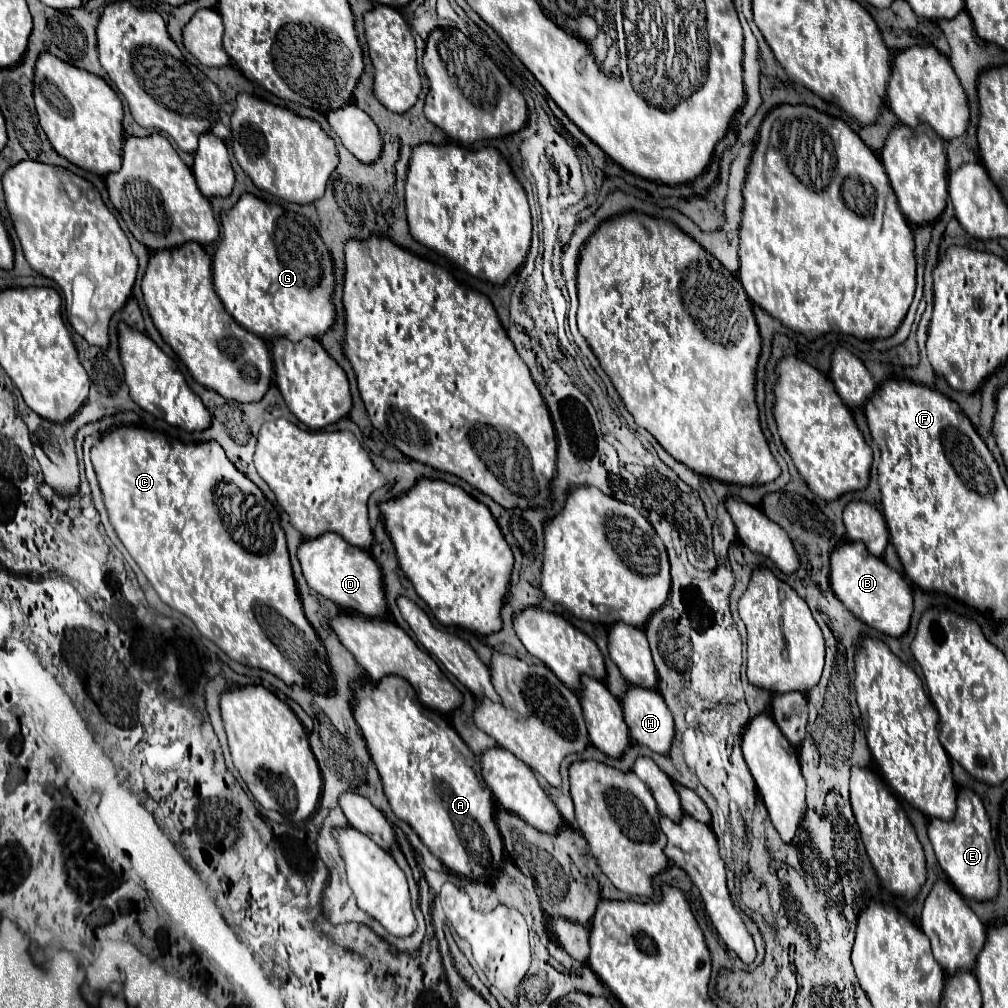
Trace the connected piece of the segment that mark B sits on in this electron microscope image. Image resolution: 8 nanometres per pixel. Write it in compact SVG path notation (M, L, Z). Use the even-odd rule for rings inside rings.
M862 541L842 543L830 557L830 585L836 597L850 609L862 623L868 627L890 635L900 637L908 631L912 617L912 587L892 567L888 567L880 557L874 557L866 551Z

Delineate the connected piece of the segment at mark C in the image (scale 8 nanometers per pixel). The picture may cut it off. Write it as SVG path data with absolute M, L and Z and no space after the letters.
M118 427L92 447L92 463L120 541L166 605L190 617L196 629L214 641L230 659L264 669L286 685L310 683L308 689L314 693L334 693L326 649L318 641L318 635L314 635L298 597L278 511L228 461L216 441L182 443L158 431Z

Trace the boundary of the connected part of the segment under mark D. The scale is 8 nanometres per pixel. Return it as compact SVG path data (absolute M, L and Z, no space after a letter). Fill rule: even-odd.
M324 533L316 539L302 541L298 547L298 561L308 585L318 595L370 619L382 619L388 615L386 595L382 593L382 571L378 569L378 563L370 557L370 553L346 543L338 533Z

